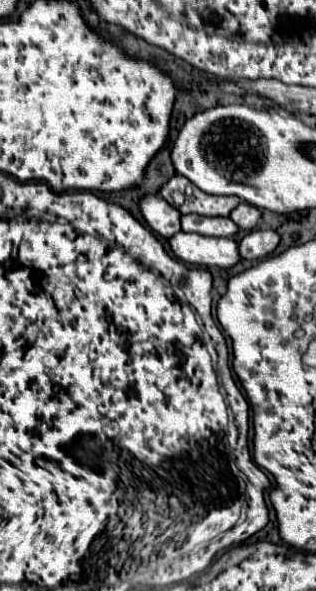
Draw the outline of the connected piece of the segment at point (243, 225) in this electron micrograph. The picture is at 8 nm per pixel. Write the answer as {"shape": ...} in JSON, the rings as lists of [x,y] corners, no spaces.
{"shape":[[[240,203],[232,213],[230,213],[230,219],[240,227],[240,229],[246,229],[246,231],[252,231],[258,221],[262,219],[262,211],[248,205],[248,203]]]}

